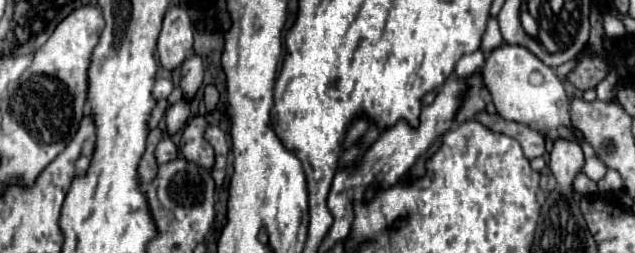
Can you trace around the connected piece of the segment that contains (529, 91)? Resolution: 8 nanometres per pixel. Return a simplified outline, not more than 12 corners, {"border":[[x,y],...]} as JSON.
{"border":[[501,44],[481,78],[497,114],[577,142],[563,82],[531,50]]}

